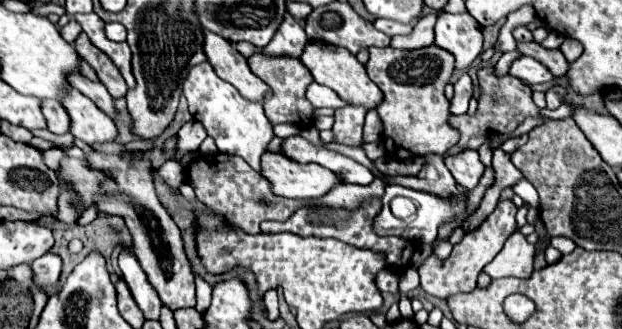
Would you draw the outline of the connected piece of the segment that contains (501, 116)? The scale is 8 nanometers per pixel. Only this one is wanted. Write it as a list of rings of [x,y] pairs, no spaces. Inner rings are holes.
[[[481,68],[479,70],[479,84],[481,84],[481,98],[479,98],[479,110],[475,116],[455,116],[453,118],[453,126],[461,132],[461,138],[457,142],[457,146],[467,146],[467,142],[471,140],[471,136],[485,136],[493,130],[501,132],[501,134],[509,134],[513,132],[525,118],[539,118],[541,110],[535,106],[533,98],[531,98],[531,88],[521,82],[519,78],[513,76],[503,76],[497,78],[493,74],[493,68]]]

